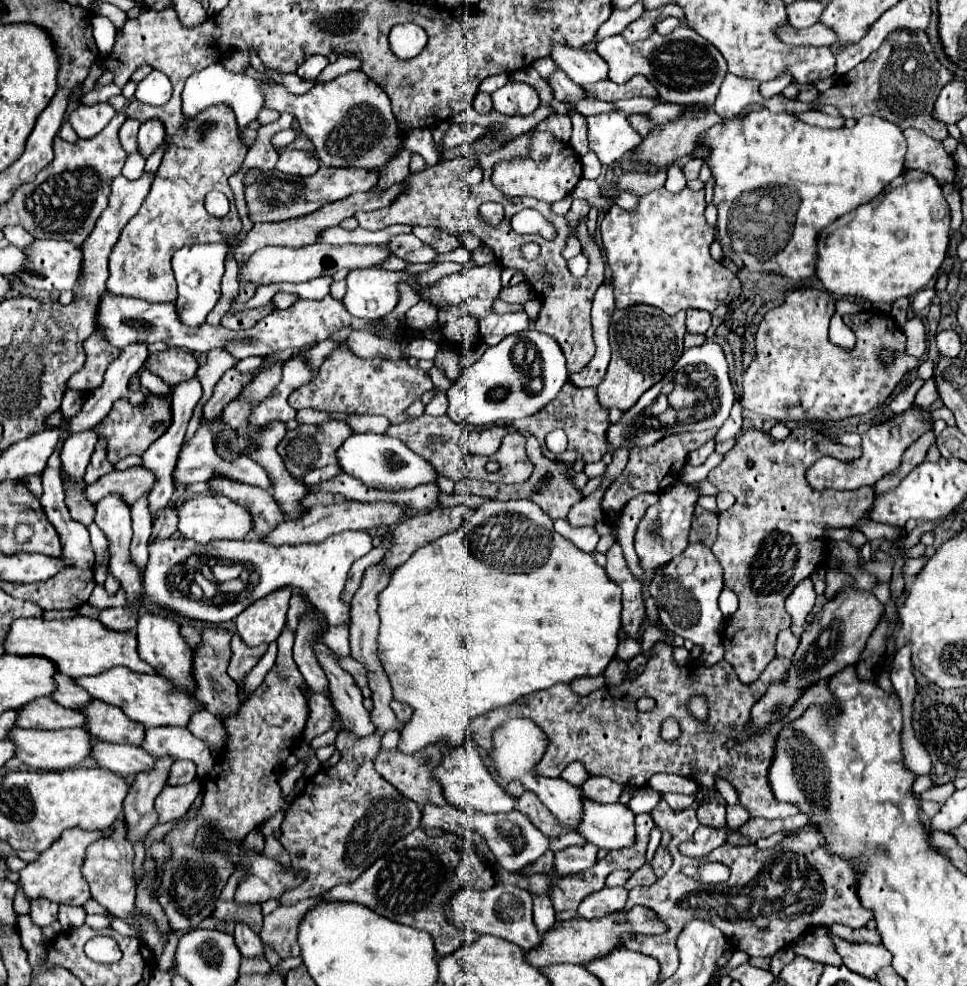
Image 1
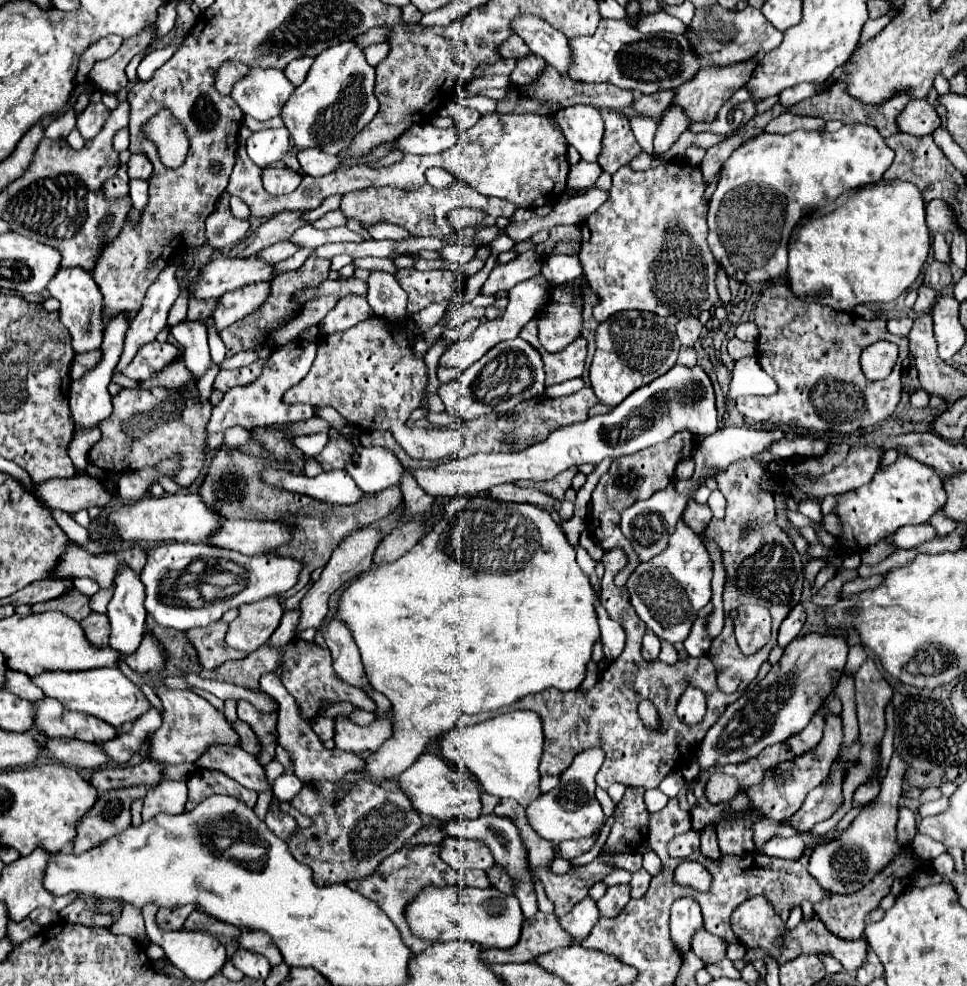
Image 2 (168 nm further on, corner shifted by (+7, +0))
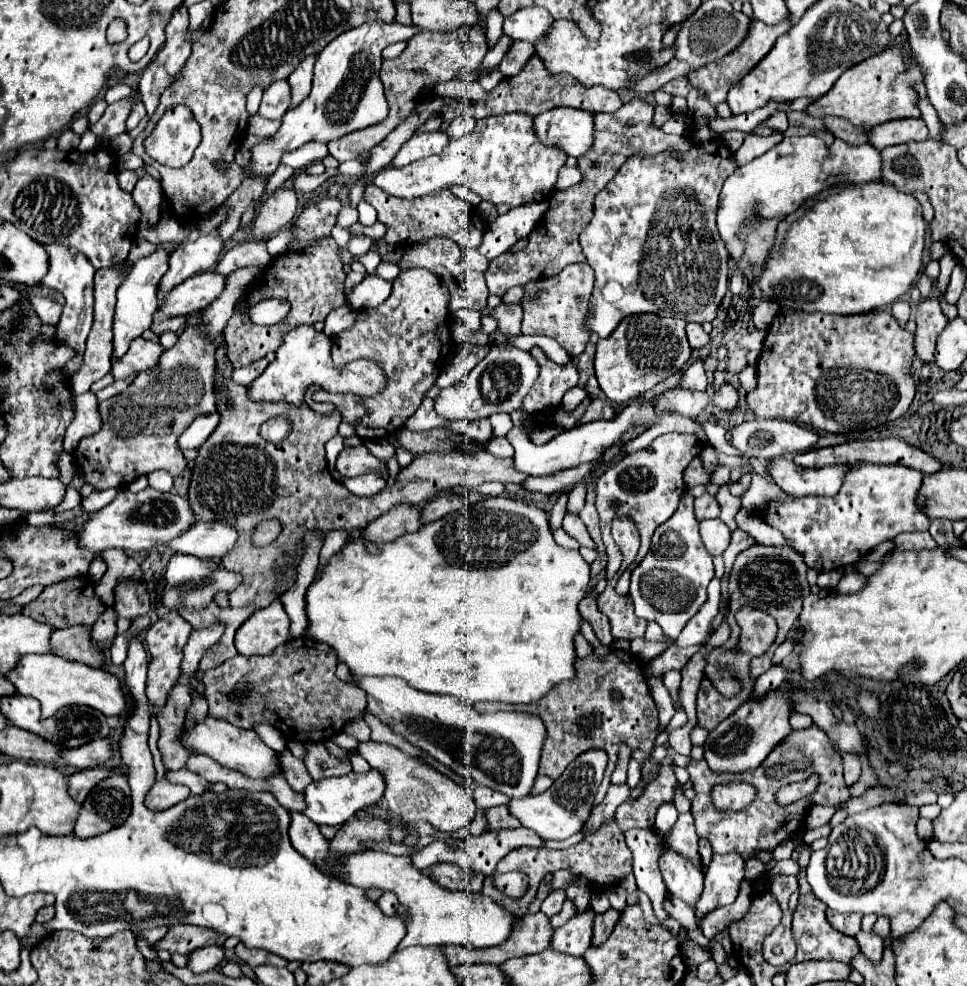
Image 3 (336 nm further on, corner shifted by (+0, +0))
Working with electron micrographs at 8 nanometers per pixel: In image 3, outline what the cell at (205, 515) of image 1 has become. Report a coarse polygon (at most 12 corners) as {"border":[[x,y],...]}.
{"border":[[119,491],[75,537],[83,549],[143,551],[193,523],[185,497]]}

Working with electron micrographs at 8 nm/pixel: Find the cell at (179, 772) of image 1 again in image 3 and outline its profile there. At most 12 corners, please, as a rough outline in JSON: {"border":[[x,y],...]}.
{"border":[[85,769],[69,777],[69,795],[85,801],[95,783],[109,777],[109,769]]}

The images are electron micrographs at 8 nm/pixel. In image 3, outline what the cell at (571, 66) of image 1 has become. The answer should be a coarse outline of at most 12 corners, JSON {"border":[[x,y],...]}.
{"border":[[543,7],[505,17],[503,33],[535,43],[553,25]]}

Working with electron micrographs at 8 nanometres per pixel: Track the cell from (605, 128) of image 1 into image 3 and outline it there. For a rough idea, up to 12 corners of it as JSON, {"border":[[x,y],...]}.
{"border":[[557,107],[533,119],[537,139],[581,157],[593,115]]}

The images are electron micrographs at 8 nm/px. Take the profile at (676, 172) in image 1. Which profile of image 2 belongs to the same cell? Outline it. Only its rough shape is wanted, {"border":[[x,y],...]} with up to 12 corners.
{"border":[[632,117],[630,125],[638,145],[654,155],[654,133],[658,123]]}

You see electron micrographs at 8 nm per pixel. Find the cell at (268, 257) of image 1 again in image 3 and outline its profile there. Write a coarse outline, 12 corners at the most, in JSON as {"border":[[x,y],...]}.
{"border":[[215,271],[165,293],[165,317],[197,313],[225,289]]}

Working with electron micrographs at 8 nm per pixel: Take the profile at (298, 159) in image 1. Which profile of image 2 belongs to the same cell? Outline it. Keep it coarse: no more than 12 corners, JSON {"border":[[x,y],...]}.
{"border":[[290,167],[262,169],[270,195],[292,193],[302,173]]}

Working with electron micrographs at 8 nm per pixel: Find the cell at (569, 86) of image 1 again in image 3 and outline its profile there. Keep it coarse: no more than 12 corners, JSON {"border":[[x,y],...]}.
{"border":[[513,41],[499,63],[503,77],[513,77],[531,57],[533,45]]}

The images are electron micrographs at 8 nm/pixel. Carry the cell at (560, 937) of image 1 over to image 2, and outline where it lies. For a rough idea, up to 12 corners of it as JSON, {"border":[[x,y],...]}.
{"border":[[556,915],[524,921],[510,949],[486,949],[486,963],[528,963],[570,947]]}

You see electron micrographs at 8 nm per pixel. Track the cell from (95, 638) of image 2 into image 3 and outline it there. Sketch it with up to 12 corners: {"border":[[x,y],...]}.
{"border":[[91,627],[55,629],[51,653],[103,667],[107,653],[91,641]]}

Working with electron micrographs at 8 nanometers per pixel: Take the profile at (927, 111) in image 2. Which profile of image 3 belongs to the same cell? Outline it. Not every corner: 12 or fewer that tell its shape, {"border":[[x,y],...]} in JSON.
{"border":[[895,119],[871,129],[869,143],[889,145],[925,141],[923,119]]}

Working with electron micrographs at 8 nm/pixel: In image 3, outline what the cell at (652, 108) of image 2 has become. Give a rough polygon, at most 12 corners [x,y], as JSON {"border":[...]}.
{"border":[[677,77],[665,83],[663,91],[669,95],[689,93],[687,77]]}

